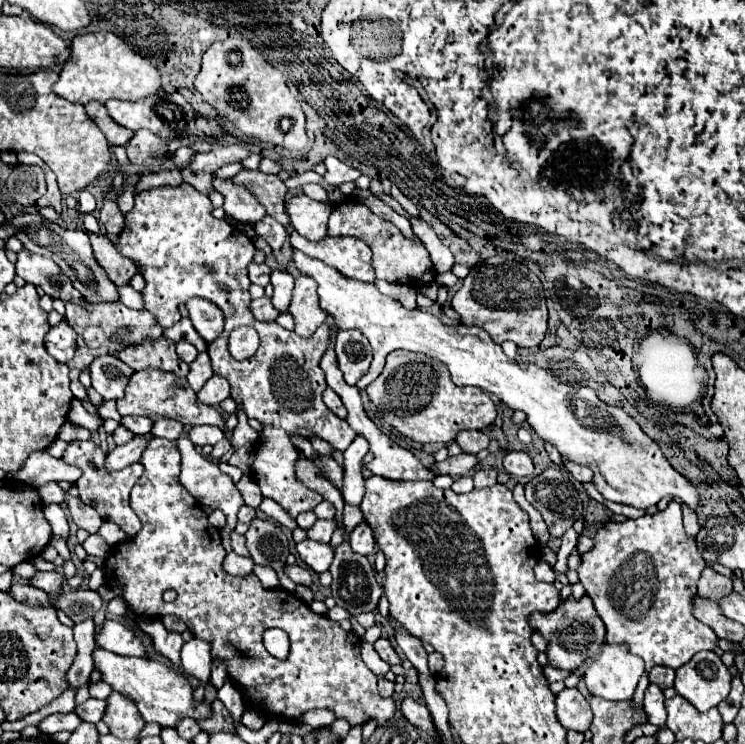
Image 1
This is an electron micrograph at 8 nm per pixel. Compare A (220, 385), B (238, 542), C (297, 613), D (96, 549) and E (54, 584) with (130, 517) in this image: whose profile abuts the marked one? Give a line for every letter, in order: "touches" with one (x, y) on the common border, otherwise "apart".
A: apart
B: apart
C: touches (129, 501)
D: apart
E: apart

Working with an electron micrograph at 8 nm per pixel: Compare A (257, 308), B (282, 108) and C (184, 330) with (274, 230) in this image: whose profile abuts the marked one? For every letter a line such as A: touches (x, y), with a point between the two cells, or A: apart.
A: apart
B: apart
C: apart

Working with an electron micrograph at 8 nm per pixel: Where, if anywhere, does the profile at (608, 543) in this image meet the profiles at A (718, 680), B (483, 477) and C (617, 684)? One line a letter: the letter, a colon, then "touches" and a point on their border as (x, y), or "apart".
A: touches (693, 656)
B: apart
C: touches (630, 653)

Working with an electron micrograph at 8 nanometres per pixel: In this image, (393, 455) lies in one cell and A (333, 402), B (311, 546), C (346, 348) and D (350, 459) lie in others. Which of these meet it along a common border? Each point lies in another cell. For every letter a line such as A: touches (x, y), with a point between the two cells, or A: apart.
A: touches (340, 399)
B: apart
C: touches (337, 363)
D: touches (364, 440)

